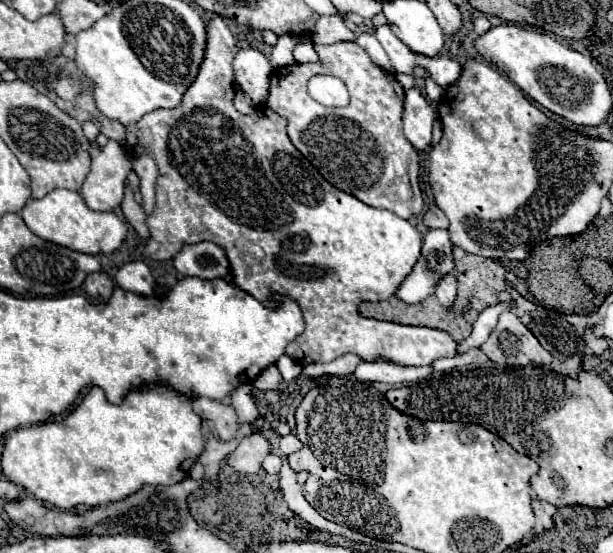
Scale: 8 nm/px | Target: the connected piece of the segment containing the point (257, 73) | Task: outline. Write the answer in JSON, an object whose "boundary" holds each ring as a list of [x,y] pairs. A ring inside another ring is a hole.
{"boundary":[[[256,48],[240,50],[234,58],[236,84],[254,100],[254,104],[264,104],[268,98],[268,82],[272,76],[272,64],[264,52]]]}

